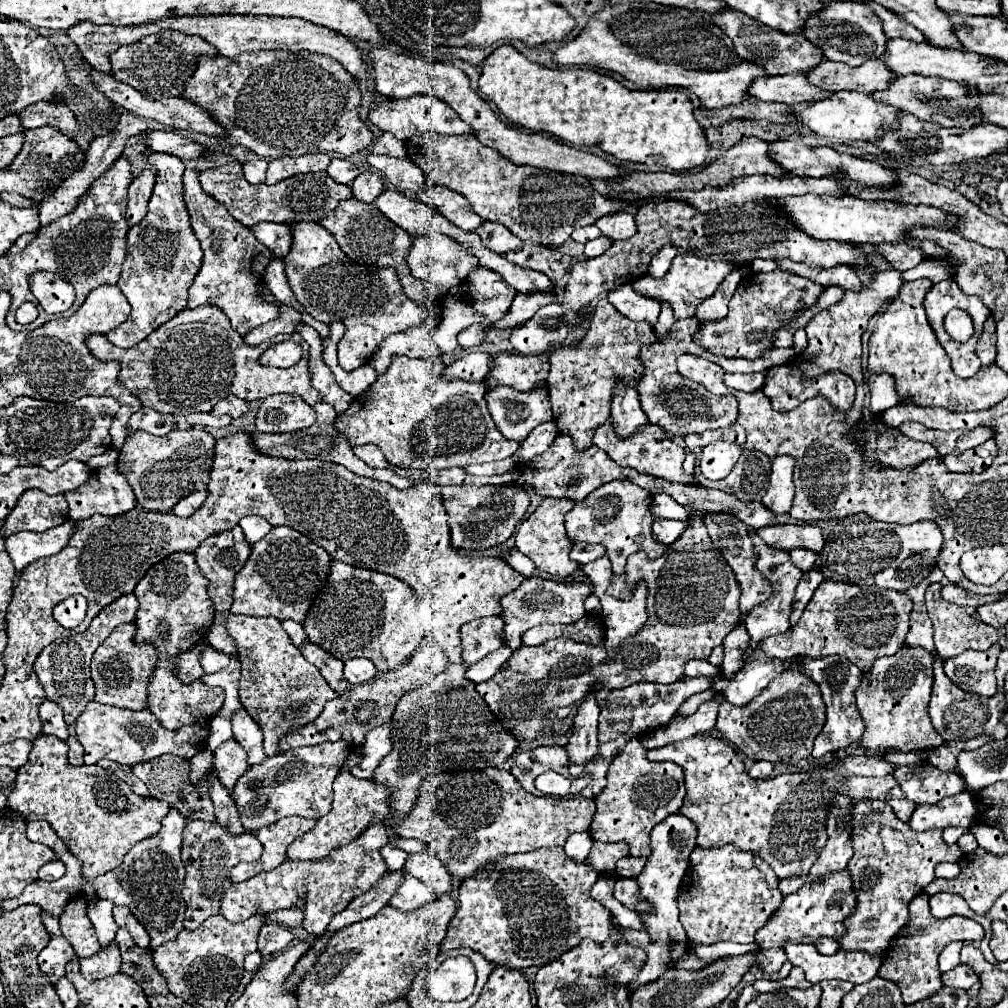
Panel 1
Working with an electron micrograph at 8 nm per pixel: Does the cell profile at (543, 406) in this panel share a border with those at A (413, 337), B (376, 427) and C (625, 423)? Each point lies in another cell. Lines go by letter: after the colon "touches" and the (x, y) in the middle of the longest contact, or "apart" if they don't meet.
A: apart
B: touches (493, 420)
C: apart

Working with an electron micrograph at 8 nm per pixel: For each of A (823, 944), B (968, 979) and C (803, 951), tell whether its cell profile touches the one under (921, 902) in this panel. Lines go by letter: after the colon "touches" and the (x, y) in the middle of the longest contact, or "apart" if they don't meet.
A: apart
B: touches (941, 979)
C: touches (881, 964)

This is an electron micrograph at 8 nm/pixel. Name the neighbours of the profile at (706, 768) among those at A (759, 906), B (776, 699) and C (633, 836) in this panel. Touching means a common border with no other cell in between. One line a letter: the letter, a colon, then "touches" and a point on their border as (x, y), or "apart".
A: touches (743, 851)
B: touches (732, 744)
C: touches (677, 765)

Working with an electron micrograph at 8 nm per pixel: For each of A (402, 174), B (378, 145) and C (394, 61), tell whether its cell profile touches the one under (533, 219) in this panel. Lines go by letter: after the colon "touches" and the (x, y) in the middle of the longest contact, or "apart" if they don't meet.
A: touches (419, 169)
B: touches (405, 148)
C: touches (526, 164)

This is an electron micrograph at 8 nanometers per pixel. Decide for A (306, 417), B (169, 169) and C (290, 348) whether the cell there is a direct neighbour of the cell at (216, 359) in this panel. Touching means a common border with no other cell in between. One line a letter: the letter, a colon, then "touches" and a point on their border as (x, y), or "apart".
A: touches (289, 393)
B: touches (142, 339)
C: touches (280, 367)

